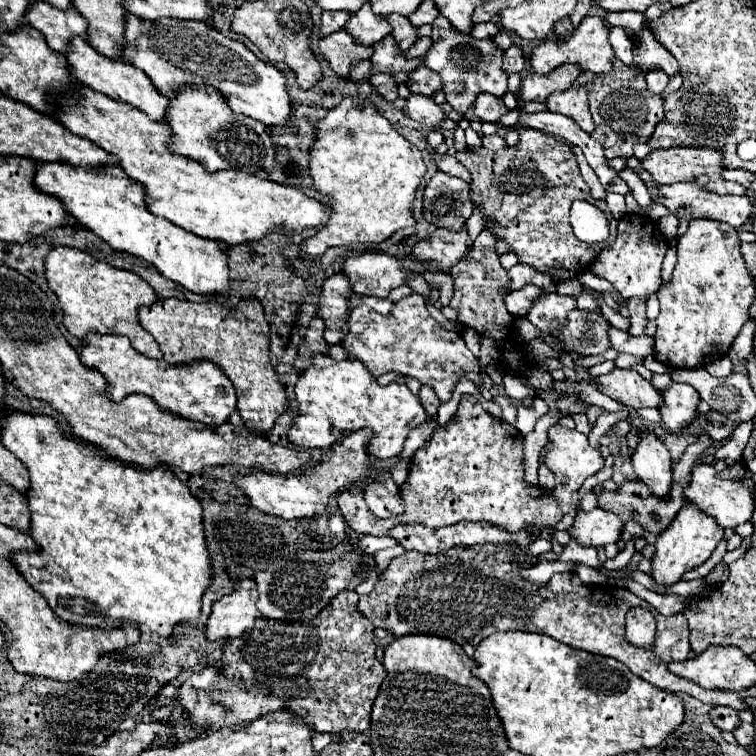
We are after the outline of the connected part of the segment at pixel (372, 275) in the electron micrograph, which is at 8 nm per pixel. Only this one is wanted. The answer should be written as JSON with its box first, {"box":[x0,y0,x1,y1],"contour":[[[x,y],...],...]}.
{"box":[341,253,411,297],"contour":[[[383,253],[345,257],[341,273],[347,275],[355,293],[373,297],[387,297],[391,289],[405,285],[407,277],[411,277],[411,271],[401,269],[399,257],[389,257]]]}

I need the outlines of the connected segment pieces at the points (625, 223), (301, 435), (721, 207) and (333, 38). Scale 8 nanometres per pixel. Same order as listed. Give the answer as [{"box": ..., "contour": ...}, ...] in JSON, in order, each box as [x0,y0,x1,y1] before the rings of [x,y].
[{"box":[591,213,669,301],"contour":[[[627,213],[629,217],[619,221],[619,233],[611,247],[599,253],[595,263],[591,265],[591,271],[597,277],[607,279],[613,283],[613,287],[621,293],[621,297],[631,299],[639,297],[647,301],[661,285],[661,263],[665,259],[665,253],[669,249],[669,241],[659,231],[657,223],[651,217]]]},{"box":[287,355,425,459],"contour":[[[313,355],[311,365],[295,383],[295,399],[299,417],[287,431],[287,439],[309,449],[327,449],[345,431],[369,427],[373,437],[367,453],[377,459],[395,459],[403,451],[407,433],[425,423],[425,409],[407,385],[389,383],[381,387],[361,361],[335,361],[329,355]]]},{"box":[655,177,753,227],"contour":[[[699,177],[695,183],[673,183],[673,185],[659,185],[655,191],[655,201],[665,205],[671,213],[679,215],[691,215],[693,219],[713,219],[723,221],[731,227],[741,227],[751,215],[753,215],[753,201],[749,197],[735,197],[735,195],[715,195],[711,191],[705,191],[707,177]]]},{"box":[319,29,373,77],"contour":[[[341,29],[341,31],[321,39],[319,51],[329,61],[331,69],[333,69],[333,73],[337,73],[337,77],[349,77],[351,65],[355,61],[369,59],[373,53],[373,47],[359,45],[349,33],[345,33],[345,29]]]}]

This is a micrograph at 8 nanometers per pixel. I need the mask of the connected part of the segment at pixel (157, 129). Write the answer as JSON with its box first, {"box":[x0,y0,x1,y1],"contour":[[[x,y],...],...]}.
{"box":[53,87,325,245],"contour":[[[81,87],[69,93],[69,97],[53,97],[53,105],[57,105],[55,119],[61,125],[115,155],[117,165],[125,169],[127,177],[143,185],[145,207],[153,215],[165,217],[199,237],[239,245],[261,239],[275,229],[301,233],[303,229],[317,227],[323,219],[325,205],[309,199],[295,187],[233,169],[211,173],[189,157],[173,155],[167,149],[171,137],[169,125],[151,121],[147,113],[133,105],[115,101],[89,87]]]}

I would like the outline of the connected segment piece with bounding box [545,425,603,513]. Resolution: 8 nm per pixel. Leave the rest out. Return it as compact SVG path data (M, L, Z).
M553 425L549 429L549 441L547 441L547 455L545 455L545 465L555 473L557 483L563 489L553 489L555 499L559 501L563 513L569 511L571 507L571 495L583 485L583 481L587 477L591 477L593 473L597 473L603 467L603 457L597 449L589 447L587 443L587 435L579 433L577 429L567 429L563 425Z

